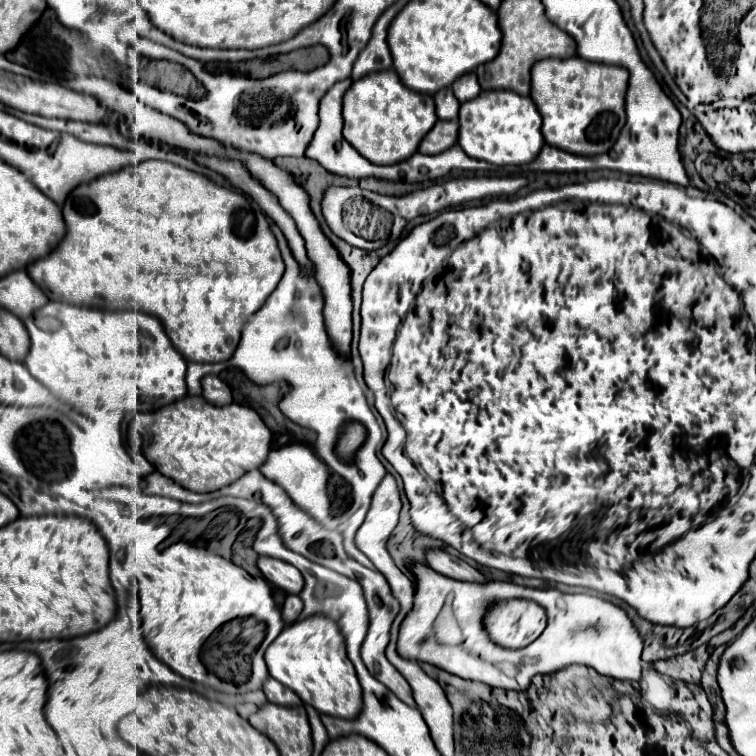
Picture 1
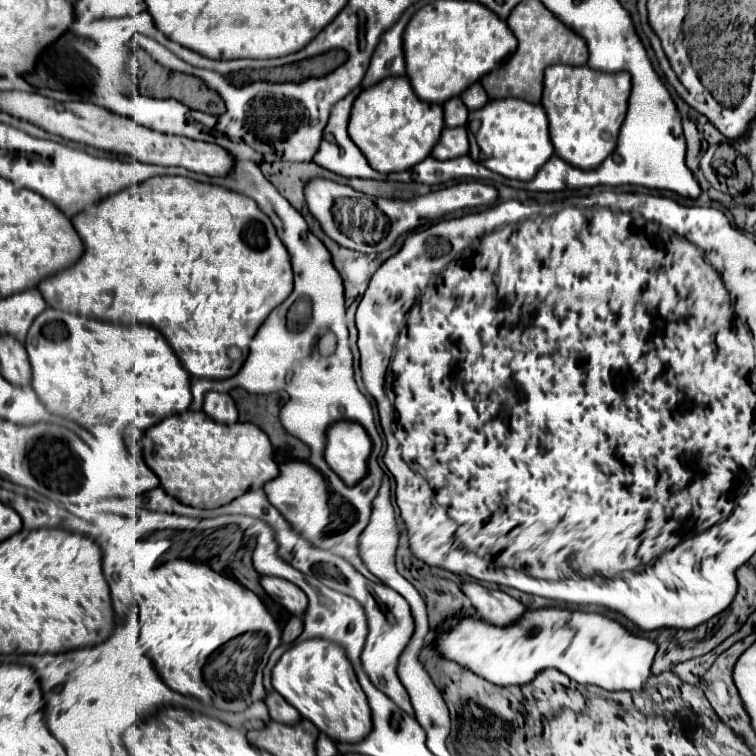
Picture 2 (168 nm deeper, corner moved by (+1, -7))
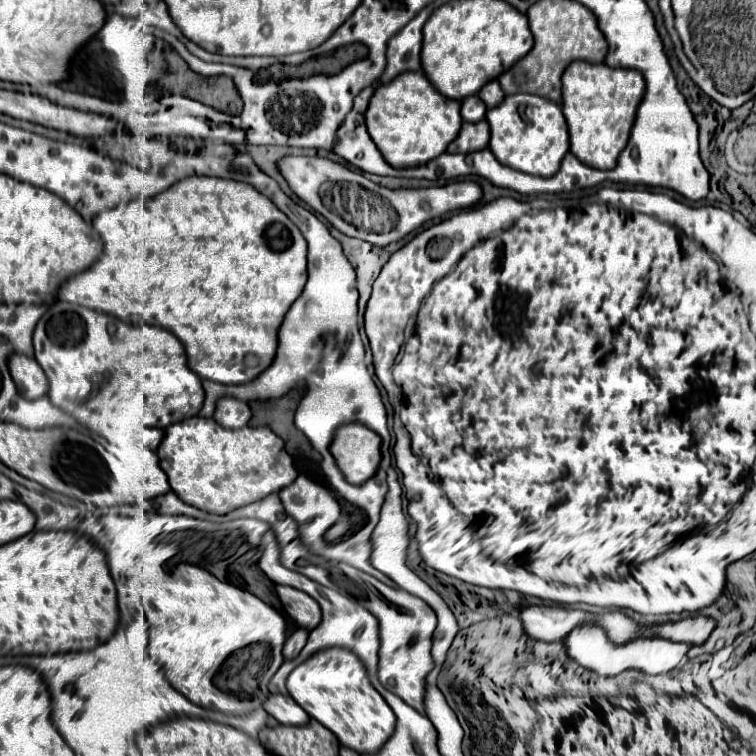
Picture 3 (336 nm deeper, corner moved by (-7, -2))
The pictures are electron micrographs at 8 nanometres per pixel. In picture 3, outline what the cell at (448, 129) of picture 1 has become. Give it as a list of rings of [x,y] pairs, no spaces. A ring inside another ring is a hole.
[[[463,122],[457,138],[449,144],[447,152],[451,154],[469,154],[475,150],[483,150],[489,144],[489,124],[483,122]]]

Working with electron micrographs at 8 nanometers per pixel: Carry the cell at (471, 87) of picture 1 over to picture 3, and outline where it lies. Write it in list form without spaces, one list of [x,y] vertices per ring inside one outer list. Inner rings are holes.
[[[491,80],[487,82],[487,86],[483,86],[483,90],[479,90],[479,98],[483,98],[483,102],[487,104],[487,108],[493,108],[497,106],[501,100],[503,100],[503,90],[499,86],[497,80]]]

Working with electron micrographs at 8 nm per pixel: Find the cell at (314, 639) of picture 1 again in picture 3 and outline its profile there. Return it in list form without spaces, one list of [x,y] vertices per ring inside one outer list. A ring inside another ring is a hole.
[[[319,650],[307,662],[301,662],[287,678],[287,690],[293,700],[315,720],[327,726],[343,746],[359,752],[377,752],[395,728],[395,714],[383,696],[371,686],[363,662],[349,650]]]

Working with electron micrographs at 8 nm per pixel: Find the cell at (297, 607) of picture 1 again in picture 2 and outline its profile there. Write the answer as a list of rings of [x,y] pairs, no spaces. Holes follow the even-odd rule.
[[[291,617],[285,625],[285,629],[283,629],[283,639],[281,641],[285,645],[291,645],[301,635],[301,631],[303,631],[303,619],[301,617]]]

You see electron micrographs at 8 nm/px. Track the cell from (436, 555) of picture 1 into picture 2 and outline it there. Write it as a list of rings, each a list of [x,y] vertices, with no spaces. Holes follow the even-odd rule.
[[[465,583],[463,591],[469,597],[471,605],[477,609],[477,613],[487,623],[493,623],[497,627],[509,627],[509,625],[517,623],[527,611],[527,607],[523,603],[515,601],[513,597],[505,595],[503,591],[485,589],[479,583]]]

